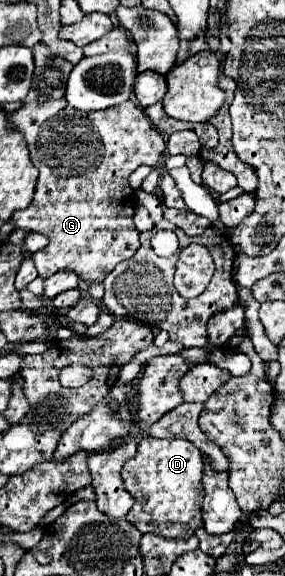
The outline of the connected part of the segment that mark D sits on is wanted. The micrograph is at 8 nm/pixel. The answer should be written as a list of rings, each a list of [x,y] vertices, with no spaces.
[[[141,439],[137,455],[129,459],[121,471],[125,489],[129,489],[135,497],[135,505],[127,513],[127,521],[143,533],[155,533],[165,539],[189,539],[197,527],[203,527],[203,467],[203,455],[191,441]]]

